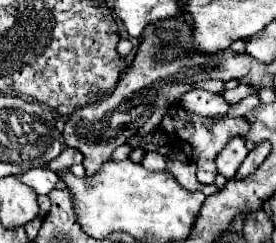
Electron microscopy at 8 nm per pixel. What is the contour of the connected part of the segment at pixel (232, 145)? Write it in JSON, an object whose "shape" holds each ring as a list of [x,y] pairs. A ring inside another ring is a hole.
{"shape":[[[240,136],[238,138],[232,138],[224,146],[224,150],[216,156],[218,174],[222,174],[226,180],[234,178],[246,156],[248,156],[248,148],[244,146],[244,138],[240,138]]]}

